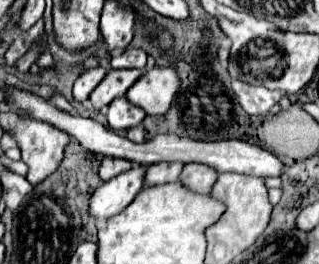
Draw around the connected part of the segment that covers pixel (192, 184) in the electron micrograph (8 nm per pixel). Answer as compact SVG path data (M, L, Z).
M188 163L184 165L182 177L178 177L178 181L186 185L186 189L194 189L194 193L210 193L216 177L218 173L212 167L200 163Z

